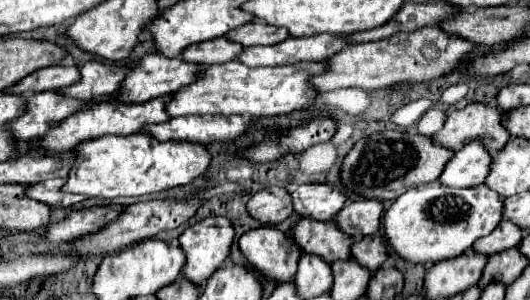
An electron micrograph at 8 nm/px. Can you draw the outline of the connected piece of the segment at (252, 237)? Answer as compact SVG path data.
M258 227L240 237L240 251L250 267L274 281L292 281L302 257L300 245L276 227Z

